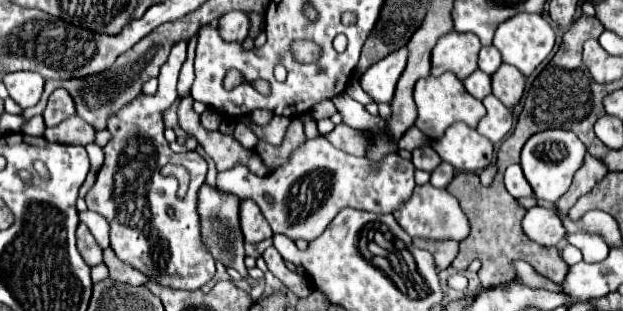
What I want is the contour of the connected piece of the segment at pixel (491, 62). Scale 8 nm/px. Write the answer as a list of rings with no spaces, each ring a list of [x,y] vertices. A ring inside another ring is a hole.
[[[485,46],[479,52],[479,68],[487,74],[495,74],[497,68],[503,64],[501,52],[495,46]]]

